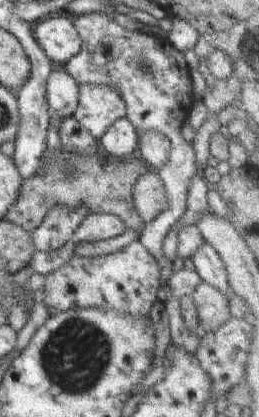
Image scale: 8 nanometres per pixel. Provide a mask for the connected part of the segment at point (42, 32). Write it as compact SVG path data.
M61 16L44 18L37 22L33 34L50 61L66 63L80 53L82 40L70 19Z

